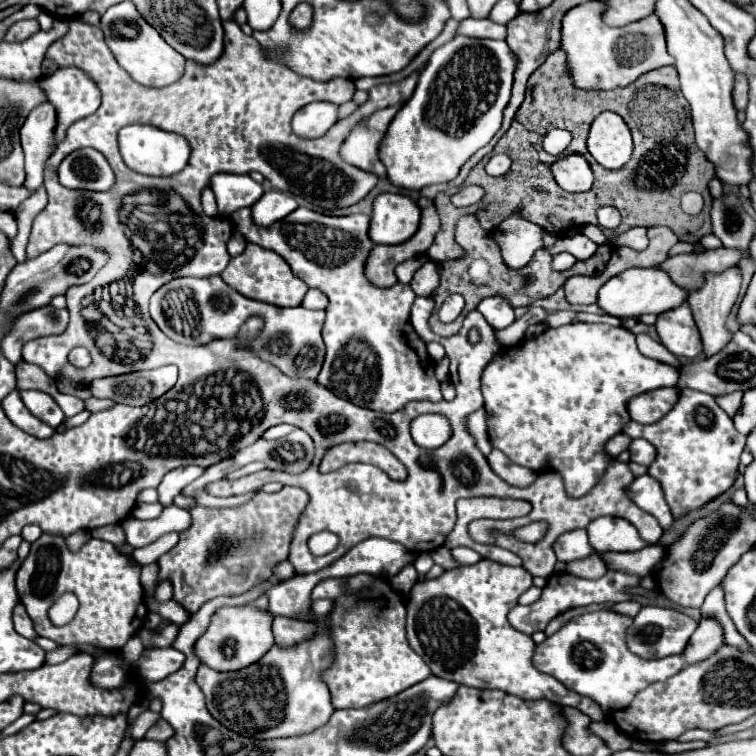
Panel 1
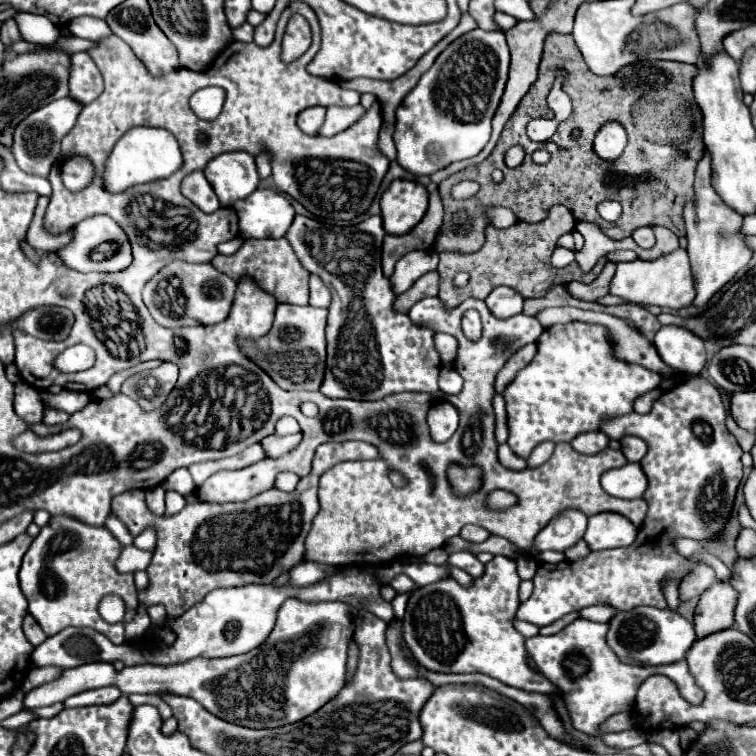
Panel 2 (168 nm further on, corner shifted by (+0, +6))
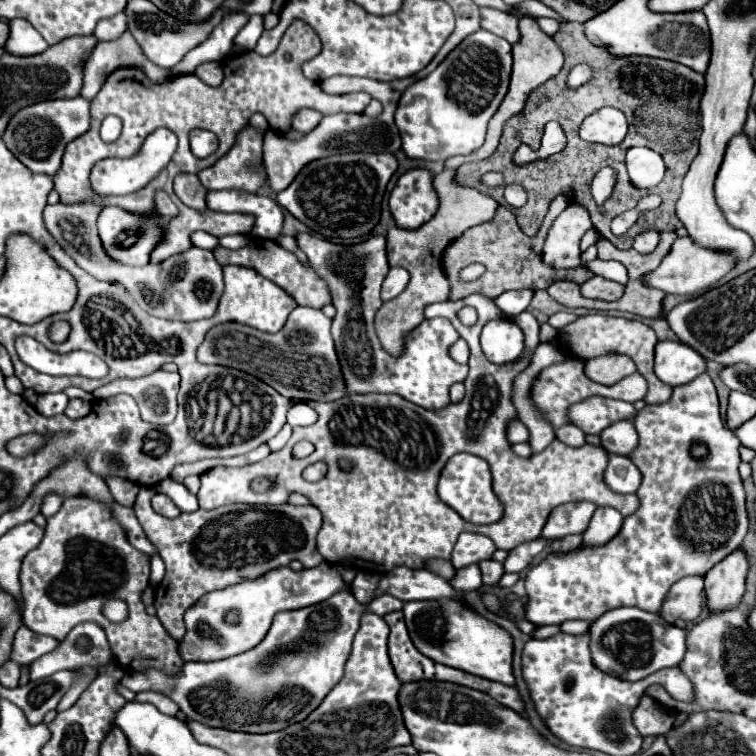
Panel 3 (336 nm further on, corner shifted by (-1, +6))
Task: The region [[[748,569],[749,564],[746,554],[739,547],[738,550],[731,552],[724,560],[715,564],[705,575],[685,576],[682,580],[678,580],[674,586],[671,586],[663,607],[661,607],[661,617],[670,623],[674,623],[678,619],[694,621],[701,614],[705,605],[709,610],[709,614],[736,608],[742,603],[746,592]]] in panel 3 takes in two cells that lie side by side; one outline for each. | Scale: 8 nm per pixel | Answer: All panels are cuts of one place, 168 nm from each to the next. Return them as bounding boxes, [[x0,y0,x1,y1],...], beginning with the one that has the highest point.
[[704,547,749,614],[660,575,705,623]]

